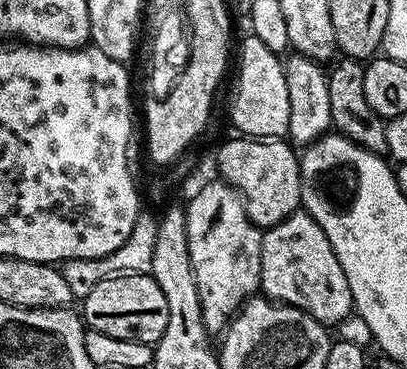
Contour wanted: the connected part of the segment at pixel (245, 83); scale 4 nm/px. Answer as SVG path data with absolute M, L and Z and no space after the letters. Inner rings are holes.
M246 35L242 50L237 50L238 90L234 93L234 106L230 109L230 121L243 137L282 139L288 134L288 83L284 61L279 54L268 51L260 39Z

